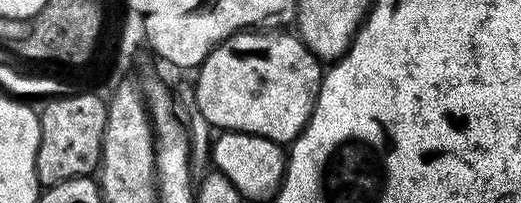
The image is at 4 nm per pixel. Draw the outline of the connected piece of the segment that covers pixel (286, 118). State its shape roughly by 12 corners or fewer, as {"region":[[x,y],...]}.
{"region":[[295,33],[233,34],[200,63],[217,131],[291,144],[322,62]]}

